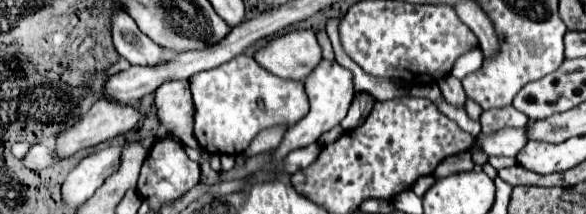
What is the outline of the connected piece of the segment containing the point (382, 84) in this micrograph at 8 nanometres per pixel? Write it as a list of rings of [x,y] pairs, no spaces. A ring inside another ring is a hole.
[[[330,19],[326,25],[326,33],[332,41],[334,53],[336,53],[336,61],[348,69],[354,77],[354,89],[356,91],[366,91],[370,95],[374,95],[378,101],[384,99],[392,99],[392,97],[402,97],[408,93],[408,85],[404,85],[402,81],[390,81],[390,79],[376,79],[372,75],[366,75],[346,53],[342,53],[340,41],[338,41],[338,19]]]

